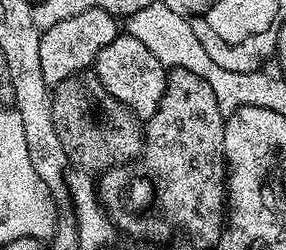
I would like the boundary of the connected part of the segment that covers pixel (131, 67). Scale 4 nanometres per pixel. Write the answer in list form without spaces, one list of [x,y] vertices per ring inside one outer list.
[[[119,34],[103,50],[99,50],[97,61],[92,66],[97,81],[105,87],[107,94],[123,106],[127,106],[133,111],[134,116],[138,118],[148,118],[155,114],[159,102],[165,93],[165,77],[167,69],[165,65],[139,42],[139,38],[131,38],[128,34]]]

